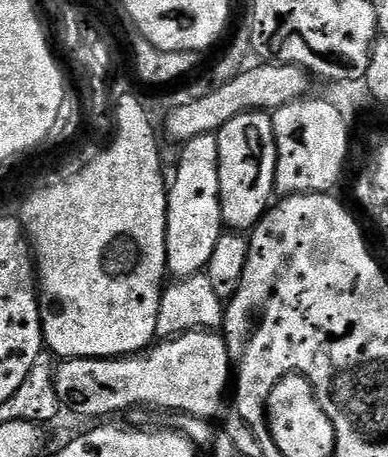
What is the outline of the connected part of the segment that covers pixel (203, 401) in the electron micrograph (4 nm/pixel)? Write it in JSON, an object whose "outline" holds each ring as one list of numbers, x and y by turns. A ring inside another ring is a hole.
{"outline":[[187,331,173,339,156,342,146,353,118,359,63,359,60,364,55,367,55,388,60,404,79,415,103,415,99,417,114,416,111,415,114,411,130,403,140,403,143,407,160,407,170,413,186,413,215,421,223,411,223,394,226,391,228,394,233,379,227,342,215,331]]}

